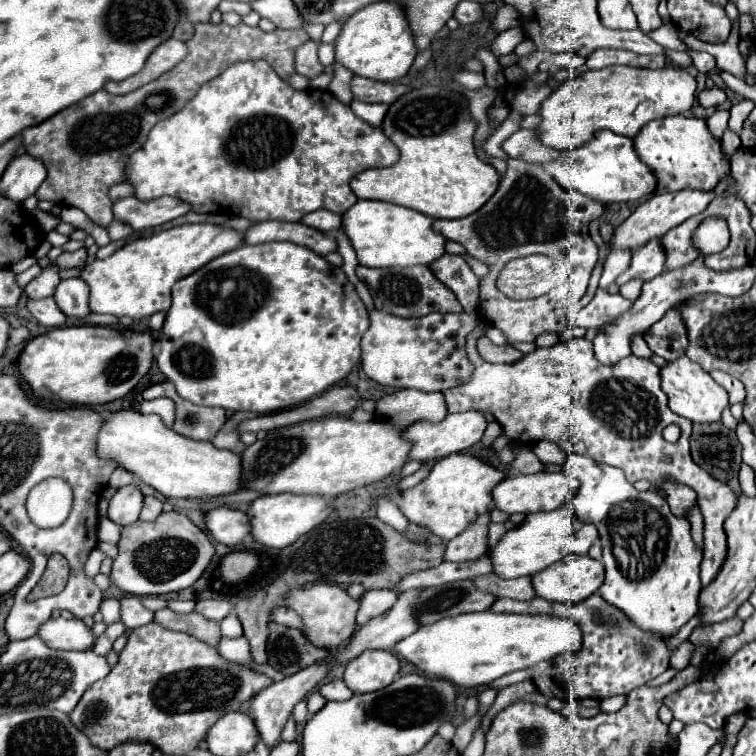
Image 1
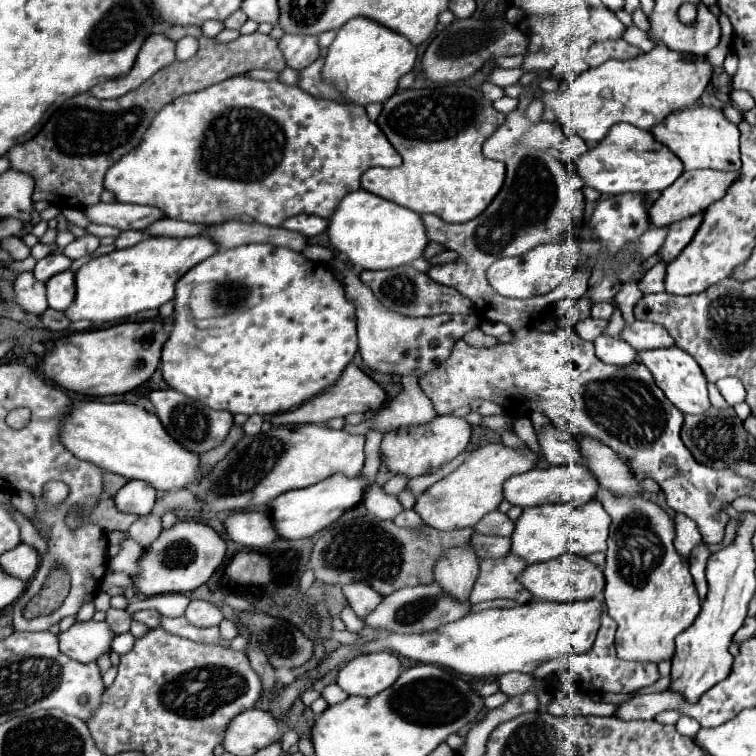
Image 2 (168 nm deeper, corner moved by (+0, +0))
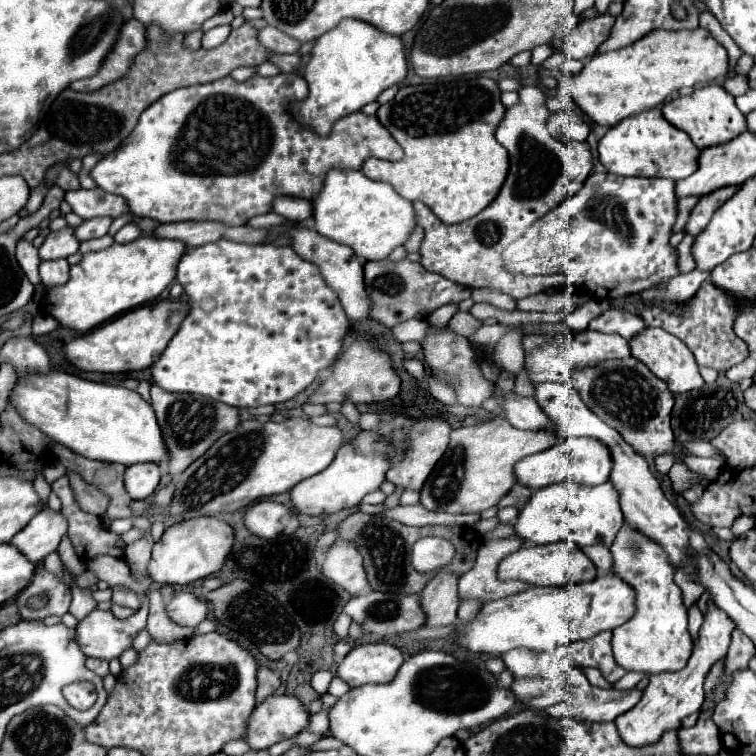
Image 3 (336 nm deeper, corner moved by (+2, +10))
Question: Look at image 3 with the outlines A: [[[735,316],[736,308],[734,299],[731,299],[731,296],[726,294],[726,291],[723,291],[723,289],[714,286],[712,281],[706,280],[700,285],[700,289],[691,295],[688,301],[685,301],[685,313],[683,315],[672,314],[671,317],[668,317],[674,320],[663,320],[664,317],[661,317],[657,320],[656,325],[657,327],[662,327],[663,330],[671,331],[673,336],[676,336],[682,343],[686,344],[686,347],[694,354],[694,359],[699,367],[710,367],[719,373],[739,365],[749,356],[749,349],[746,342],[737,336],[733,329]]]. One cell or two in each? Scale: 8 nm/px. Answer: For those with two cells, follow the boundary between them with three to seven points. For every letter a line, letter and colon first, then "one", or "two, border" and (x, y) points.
A: one

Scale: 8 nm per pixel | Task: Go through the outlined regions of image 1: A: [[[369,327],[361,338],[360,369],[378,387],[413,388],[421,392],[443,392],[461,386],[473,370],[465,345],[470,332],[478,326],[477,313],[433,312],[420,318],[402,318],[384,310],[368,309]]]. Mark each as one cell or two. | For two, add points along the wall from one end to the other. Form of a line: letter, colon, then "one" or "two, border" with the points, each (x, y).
A: one

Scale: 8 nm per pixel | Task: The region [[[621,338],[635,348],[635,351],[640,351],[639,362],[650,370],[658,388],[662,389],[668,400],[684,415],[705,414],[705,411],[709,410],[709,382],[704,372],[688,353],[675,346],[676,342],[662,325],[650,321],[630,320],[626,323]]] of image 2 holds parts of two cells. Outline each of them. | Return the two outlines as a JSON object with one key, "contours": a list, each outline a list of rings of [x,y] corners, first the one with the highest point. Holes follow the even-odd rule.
{"contours":[[[[630,320],[626,323],[621,338],[635,351],[670,348],[676,344],[668,330],[662,325],[643,320]]],[[[674,345],[670,348],[641,351],[638,360],[650,370],[658,388],[662,389],[668,400],[684,415],[705,414],[705,411],[709,410],[709,382],[697,362],[684,350]]]]}

